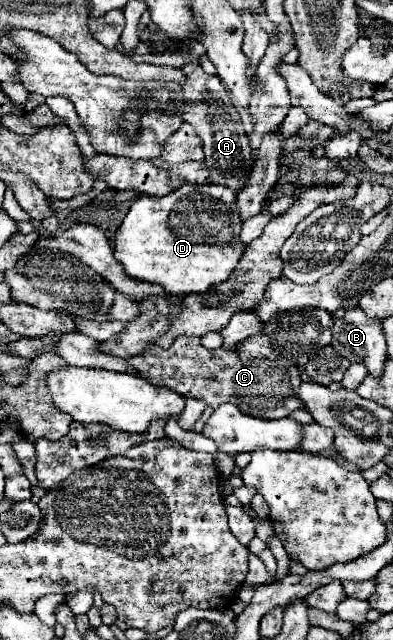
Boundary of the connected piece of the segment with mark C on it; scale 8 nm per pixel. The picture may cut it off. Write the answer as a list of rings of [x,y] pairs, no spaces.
[[[253,335],[249,339],[243,339],[233,351],[229,349],[205,349],[201,345],[199,337],[177,337],[177,341],[173,341],[173,345],[169,349],[161,349],[157,345],[149,345],[141,355],[127,359],[127,363],[145,379],[151,379],[153,383],[163,383],[171,389],[175,389],[179,395],[183,395],[185,399],[195,397],[195,399],[203,399],[209,407],[217,409],[223,403],[233,403],[235,407],[239,407],[243,413],[249,413],[253,417],[261,417],[261,419],[283,419],[289,413],[293,413],[295,409],[303,409],[303,405],[295,399],[295,389],[301,383],[301,375],[299,369],[293,361],[283,359],[273,347],[267,335]]]

